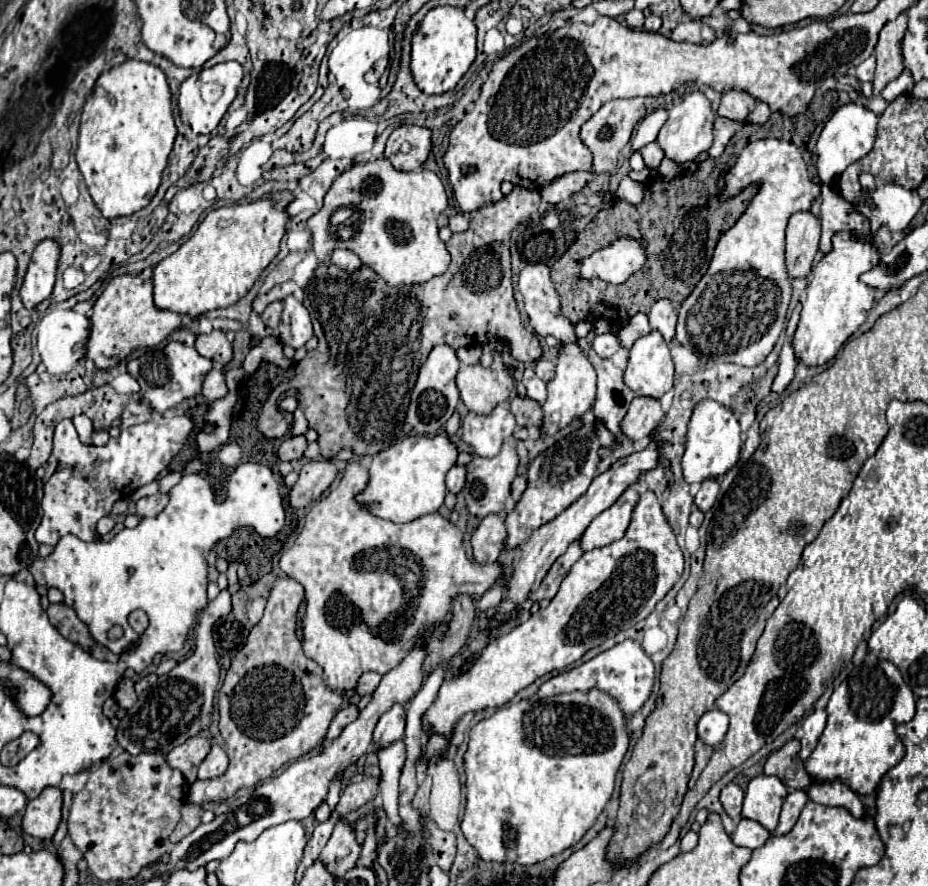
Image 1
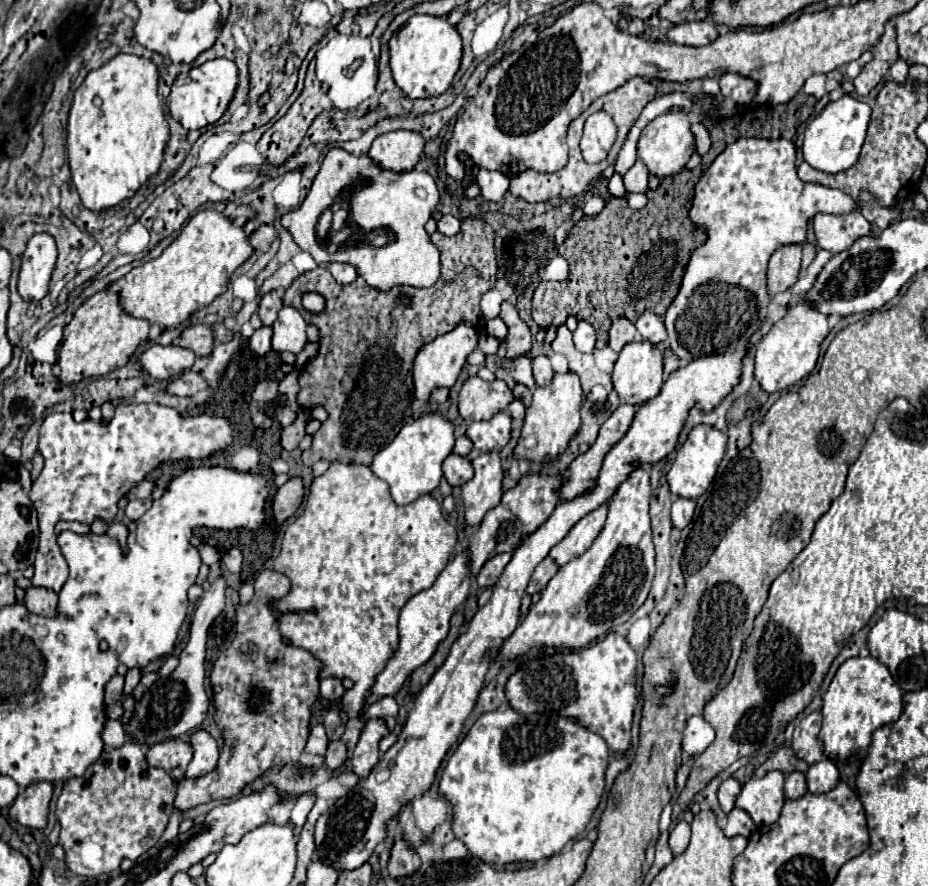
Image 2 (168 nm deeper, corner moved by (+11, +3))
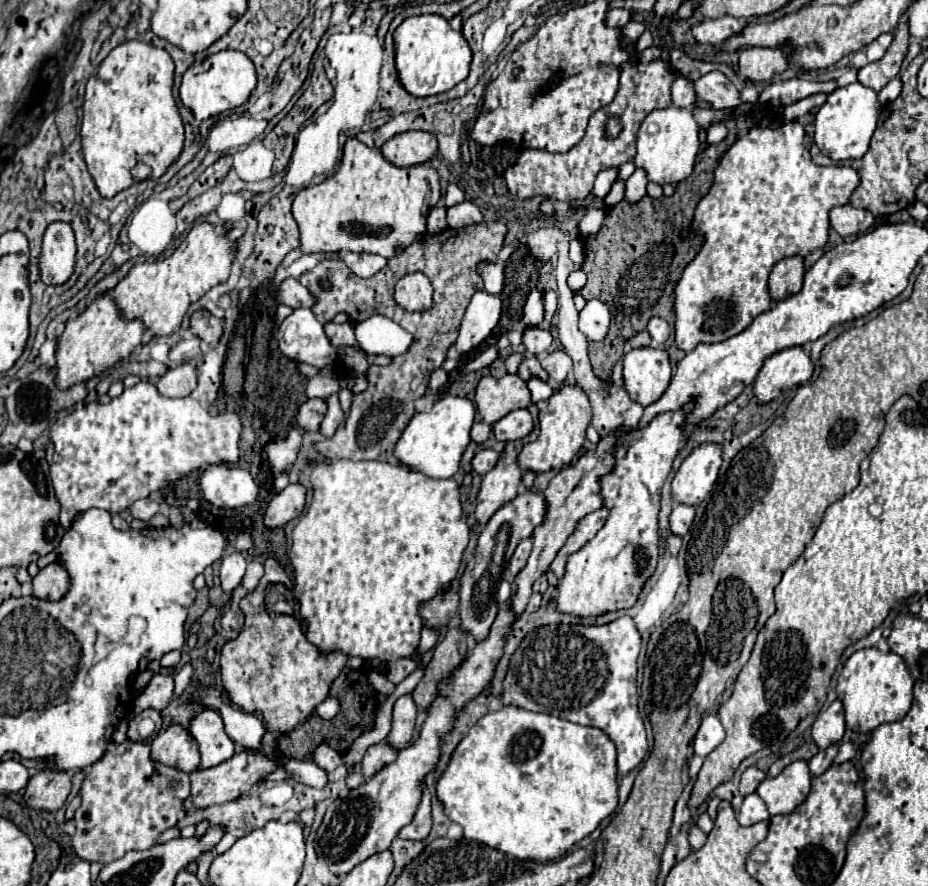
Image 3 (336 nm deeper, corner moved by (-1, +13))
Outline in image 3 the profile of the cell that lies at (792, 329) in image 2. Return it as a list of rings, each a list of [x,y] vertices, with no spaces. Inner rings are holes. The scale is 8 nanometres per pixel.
[[[796,345],[792,349],[782,349],[780,353],[772,353],[768,361],[764,361],[756,381],[754,381],[754,395],[758,403],[776,399],[782,391],[804,385],[810,381],[814,373],[814,363],[804,347]]]

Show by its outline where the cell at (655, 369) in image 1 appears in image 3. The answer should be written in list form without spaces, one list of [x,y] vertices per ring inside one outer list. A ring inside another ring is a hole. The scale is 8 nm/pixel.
[[[638,347],[624,355],[624,389],[642,407],[658,401],[668,389],[672,365],[666,349]]]

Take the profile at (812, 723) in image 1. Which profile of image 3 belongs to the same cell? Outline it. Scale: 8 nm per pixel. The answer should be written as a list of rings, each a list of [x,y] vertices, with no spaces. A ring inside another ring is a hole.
[[[836,699],[826,711],[822,711],[812,723],[812,739],[820,749],[836,745],[844,735],[844,711],[842,703]]]

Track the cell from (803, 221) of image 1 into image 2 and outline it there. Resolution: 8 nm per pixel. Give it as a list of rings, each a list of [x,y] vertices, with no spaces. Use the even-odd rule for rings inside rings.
[[[802,245],[780,247],[770,257],[768,273],[766,273],[770,299],[774,299],[776,293],[788,291],[796,283],[800,271],[800,259],[802,259]]]

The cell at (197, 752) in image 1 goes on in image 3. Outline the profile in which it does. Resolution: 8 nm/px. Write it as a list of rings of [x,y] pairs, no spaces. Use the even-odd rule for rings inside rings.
[[[170,725],[152,741],[152,759],[168,767],[192,773],[200,767],[200,749],[196,739],[180,725]]]

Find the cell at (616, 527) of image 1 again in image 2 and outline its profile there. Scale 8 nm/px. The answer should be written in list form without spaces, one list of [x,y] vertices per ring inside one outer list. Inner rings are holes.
[[[600,505],[598,509],[590,511],[586,517],[582,517],[574,527],[572,531],[558,543],[552,547],[552,551],[548,553],[558,567],[566,565],[568,561],[576,559],[578,555],[582,555],[590,545],[592,541],[598,537],[600,533],[600,527],[604,527],[604,519],[606,519],[606,505]]]

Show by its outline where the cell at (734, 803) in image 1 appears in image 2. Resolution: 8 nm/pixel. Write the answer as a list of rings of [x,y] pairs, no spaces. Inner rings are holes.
[[[726,779],[720,789],[718,789],[718,799],[720,799],[720,805],[722,805],[722,811],[724,813],[730,813],[734,809],[734,803],[736,803],[736,797],[740,795],[740,789],[742,785],[736,781],[736,779]]]

